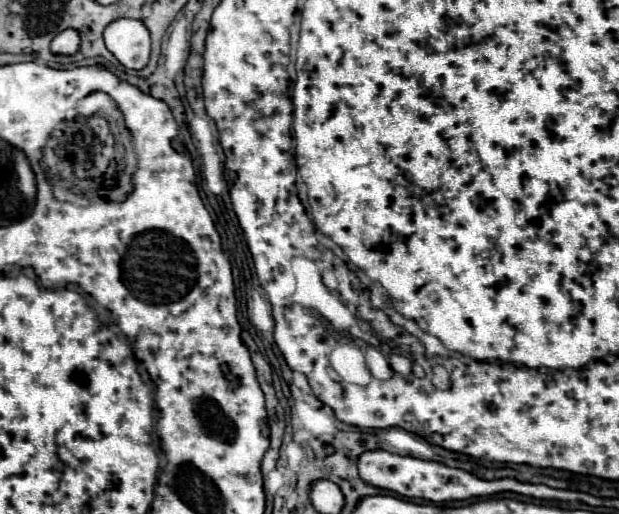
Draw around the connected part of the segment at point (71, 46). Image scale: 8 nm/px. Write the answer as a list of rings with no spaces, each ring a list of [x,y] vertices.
[[[68,28],[68,30],[60,32],[60,34],[52,40],[50,50],[52,50],[54,54],[74,54],[74,52],[78,50],[78,46],[80,46],[80,36],[78,36],[78,32],[72,30],[72,28]]]

